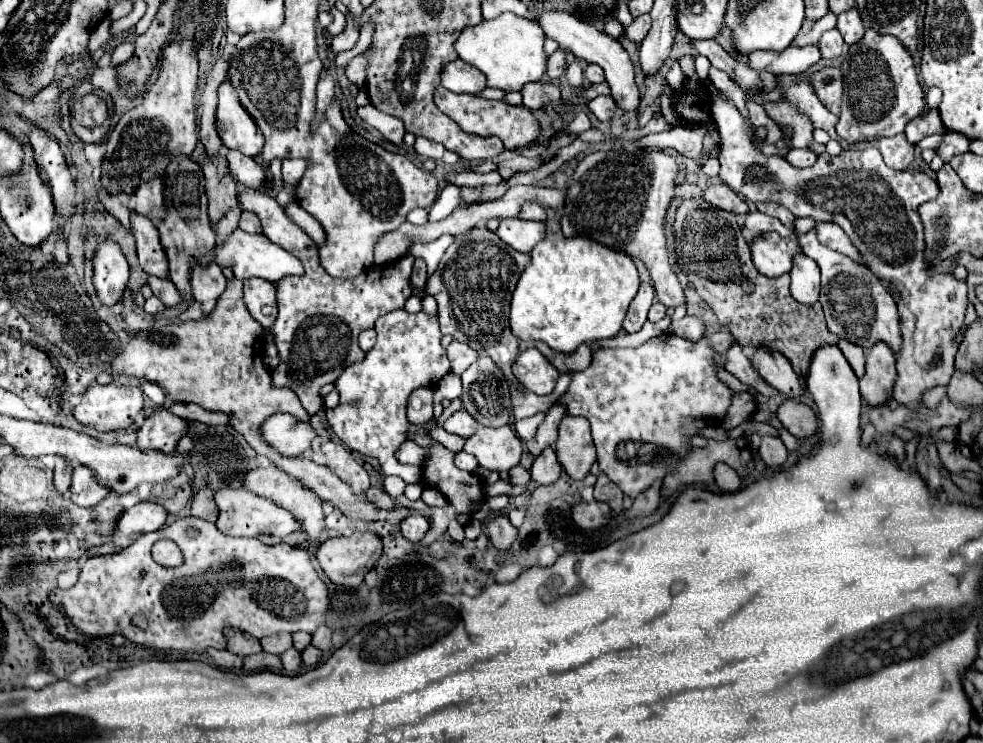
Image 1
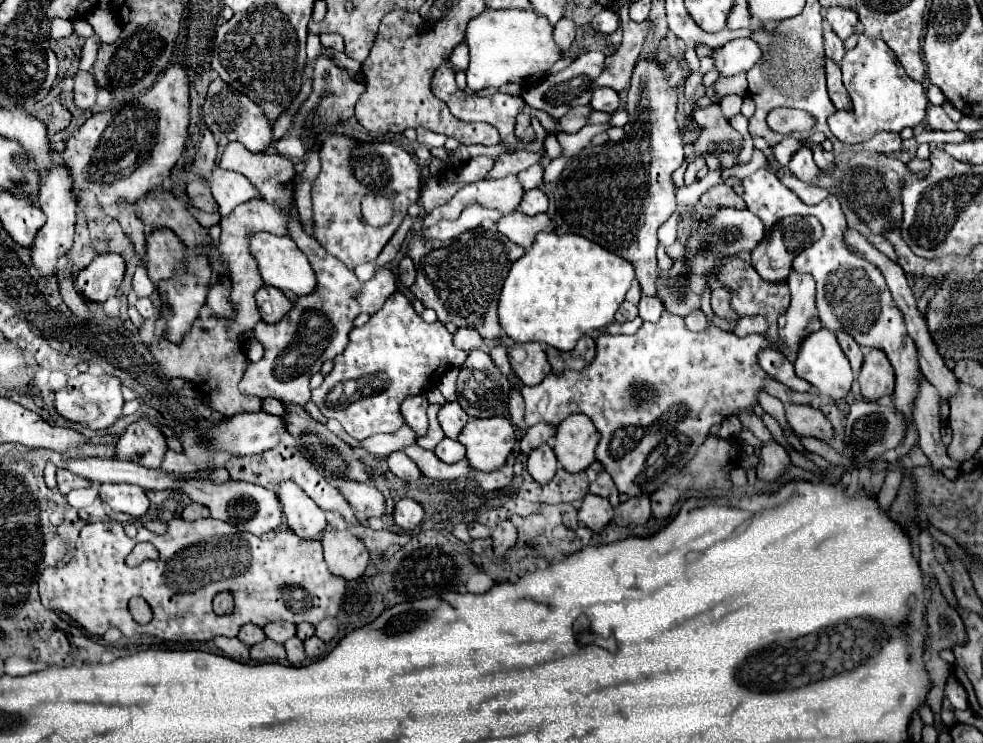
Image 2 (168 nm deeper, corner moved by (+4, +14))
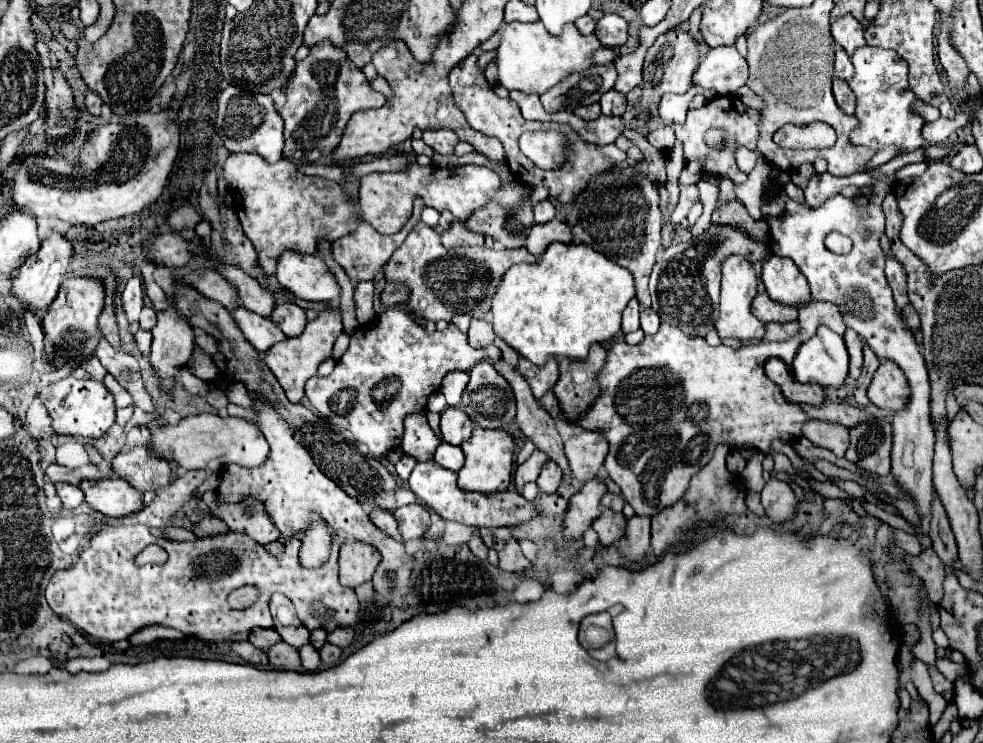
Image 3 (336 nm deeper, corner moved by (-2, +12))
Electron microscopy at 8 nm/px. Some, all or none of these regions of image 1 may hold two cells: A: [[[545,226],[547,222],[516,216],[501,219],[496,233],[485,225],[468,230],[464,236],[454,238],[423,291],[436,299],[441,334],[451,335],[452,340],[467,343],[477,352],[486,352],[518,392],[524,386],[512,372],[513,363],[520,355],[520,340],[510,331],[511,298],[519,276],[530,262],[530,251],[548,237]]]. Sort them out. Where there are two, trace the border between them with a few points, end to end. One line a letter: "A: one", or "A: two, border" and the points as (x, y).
A: two, border (495, 234), (516, 250), (525, 252), (528, 255)

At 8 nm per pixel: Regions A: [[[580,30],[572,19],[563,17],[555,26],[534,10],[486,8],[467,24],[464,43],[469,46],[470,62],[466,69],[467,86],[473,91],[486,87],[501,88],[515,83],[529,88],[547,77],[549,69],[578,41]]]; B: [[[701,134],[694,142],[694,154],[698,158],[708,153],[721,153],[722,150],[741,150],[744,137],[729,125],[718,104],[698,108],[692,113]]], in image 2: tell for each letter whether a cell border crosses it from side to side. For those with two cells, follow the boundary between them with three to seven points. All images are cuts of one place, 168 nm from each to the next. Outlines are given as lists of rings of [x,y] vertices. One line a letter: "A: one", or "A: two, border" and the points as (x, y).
A: two, border (554, 26), (553, 40), (565, 54)
B: one

